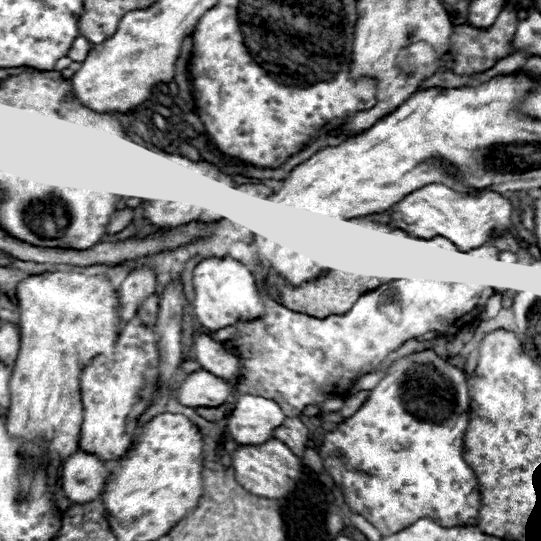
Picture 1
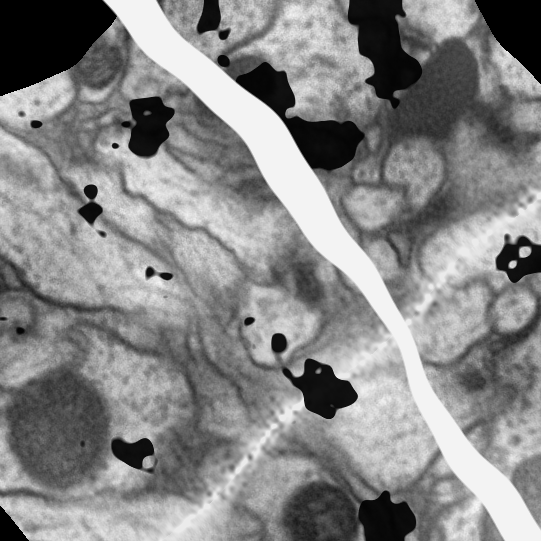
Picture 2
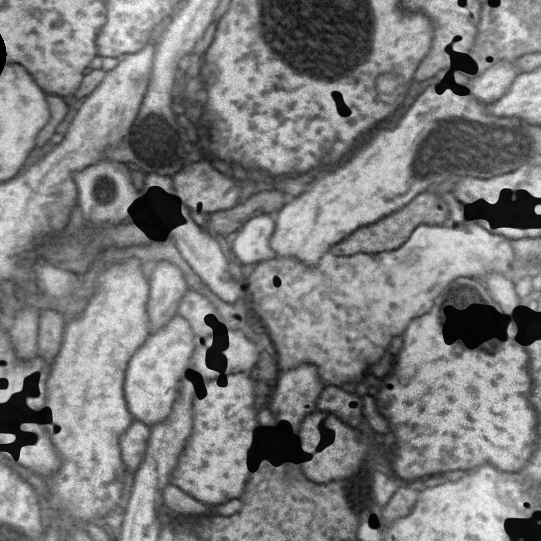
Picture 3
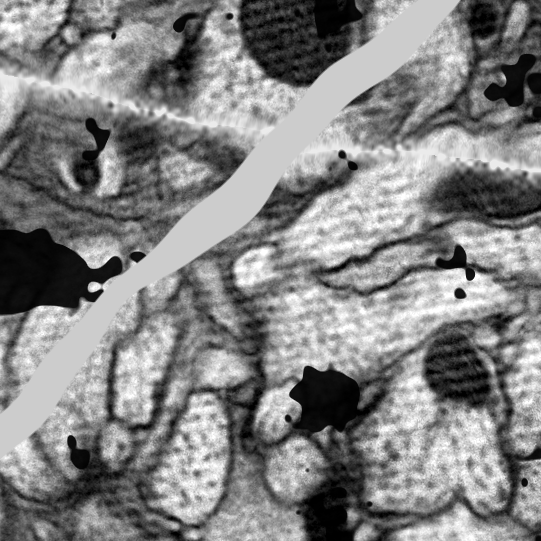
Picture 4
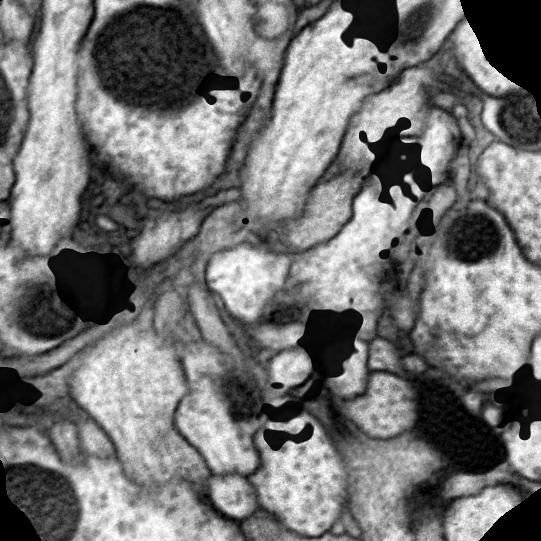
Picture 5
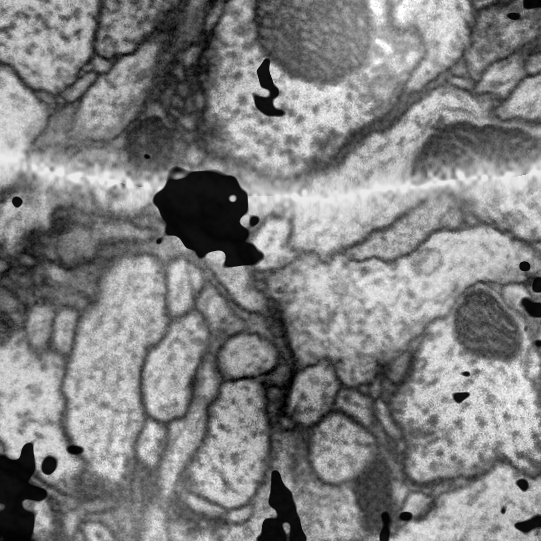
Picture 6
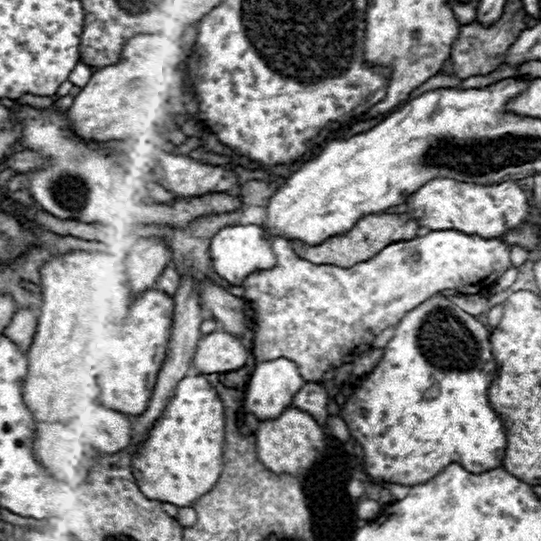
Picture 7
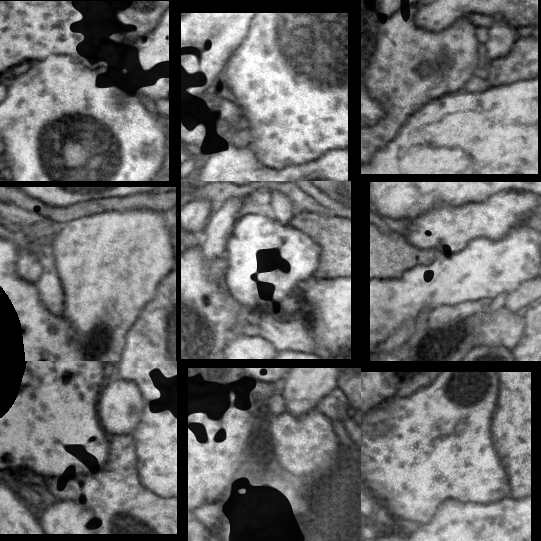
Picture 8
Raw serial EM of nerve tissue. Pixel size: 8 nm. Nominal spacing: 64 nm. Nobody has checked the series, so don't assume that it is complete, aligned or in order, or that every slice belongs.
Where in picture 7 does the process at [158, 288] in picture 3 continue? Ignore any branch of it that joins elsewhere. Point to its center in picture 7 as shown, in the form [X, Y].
[151, 257]

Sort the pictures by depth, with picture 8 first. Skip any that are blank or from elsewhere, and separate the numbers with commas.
8, 2, 5, 1, 7, 4, 6, 3

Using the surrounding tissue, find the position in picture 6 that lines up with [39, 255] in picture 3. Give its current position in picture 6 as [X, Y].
[54, 258]

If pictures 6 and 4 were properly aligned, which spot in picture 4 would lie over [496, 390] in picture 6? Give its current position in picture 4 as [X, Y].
[461, 431]

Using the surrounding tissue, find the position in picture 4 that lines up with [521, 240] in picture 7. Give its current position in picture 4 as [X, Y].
[539, 282]

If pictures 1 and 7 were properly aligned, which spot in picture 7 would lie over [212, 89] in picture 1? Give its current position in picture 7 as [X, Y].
[219, 87]

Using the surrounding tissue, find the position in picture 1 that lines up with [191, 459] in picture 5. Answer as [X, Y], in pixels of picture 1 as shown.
[72, 413]

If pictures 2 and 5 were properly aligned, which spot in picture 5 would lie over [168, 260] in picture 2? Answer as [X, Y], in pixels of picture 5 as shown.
[320, 178]

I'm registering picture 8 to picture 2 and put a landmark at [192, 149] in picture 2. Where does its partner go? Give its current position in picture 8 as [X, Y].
[467, 319]

